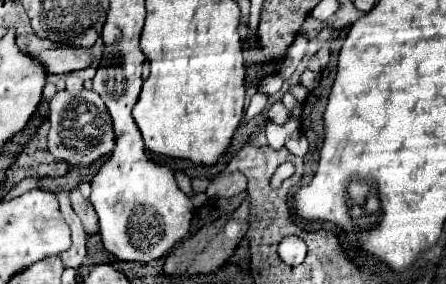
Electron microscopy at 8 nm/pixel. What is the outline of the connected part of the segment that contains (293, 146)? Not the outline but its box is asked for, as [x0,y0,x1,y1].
[285,140,309,157]

